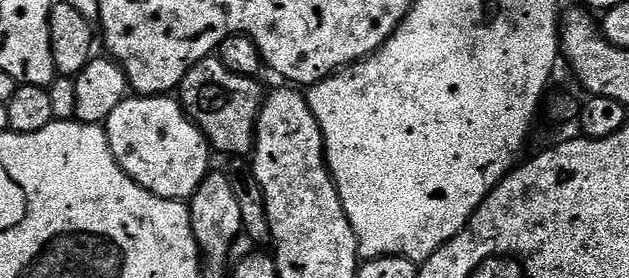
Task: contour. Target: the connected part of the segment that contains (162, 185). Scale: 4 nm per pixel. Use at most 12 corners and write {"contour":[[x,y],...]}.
{"contour":[[128,96],[105,128],[119,166],[186,202],[213,150],[174,96]]}

